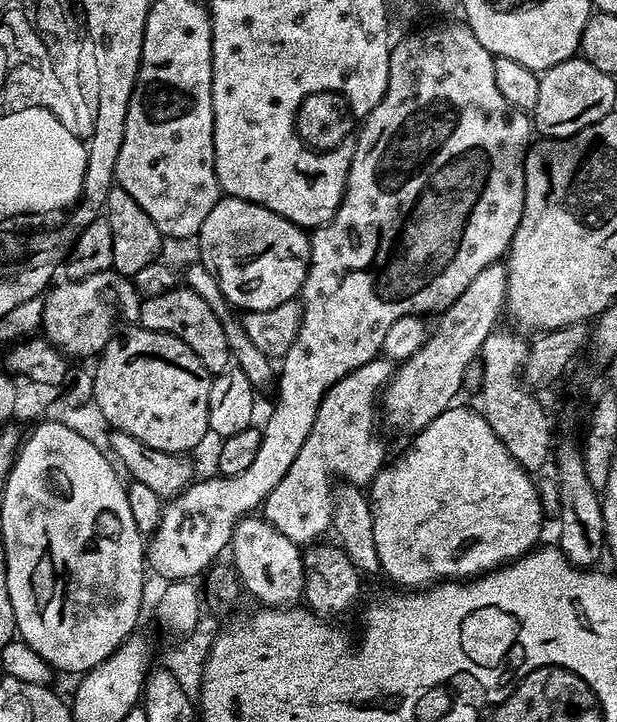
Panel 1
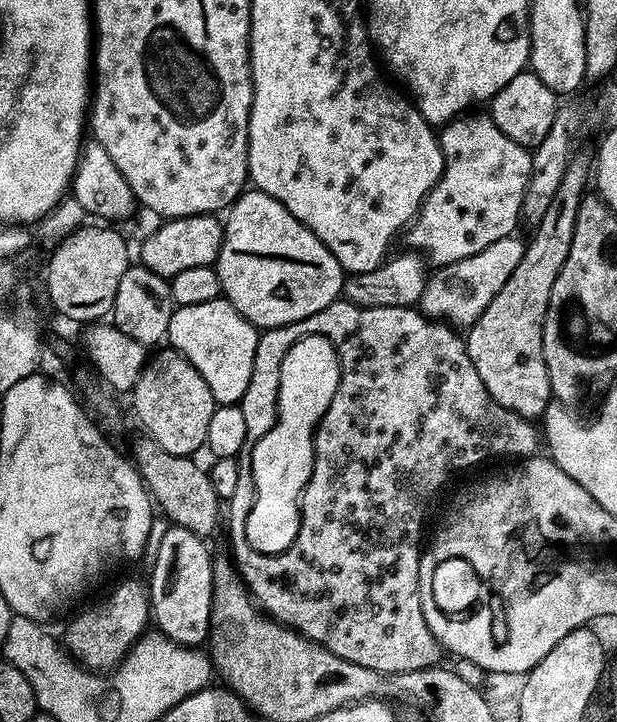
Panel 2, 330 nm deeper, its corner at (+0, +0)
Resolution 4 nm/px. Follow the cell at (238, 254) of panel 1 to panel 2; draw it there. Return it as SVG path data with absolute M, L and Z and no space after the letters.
M245 190L227 209L224 241L215 262L223 299L234 305L257 329L277 328L310 318L330 306L343 293L346 273L338 258L282 202L259 190Z

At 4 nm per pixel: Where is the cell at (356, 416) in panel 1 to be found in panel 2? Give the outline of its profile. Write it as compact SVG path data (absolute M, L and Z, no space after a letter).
M337 298L326 310L314 314L305 320L299 320L292 324L295 328L312 328L322 330L340 356L341 379L334 396L334 401L327 408L326 414L320 420L316 429L315 438L315 465L312 467L311 478L304 488L304 496L301 500L300 529L294 538L294 542L284 552L277 556L262 554L246 542L246 518L252 509L254 502L254 478L252 477L252 464L240 464L238 470L238 487L234 490L234 498L226 502L226 524L228 520L228 540L232 543L231 555L234 557L236 571L244 579L244 584L252 594L252 599L271 619L279 620L281 624L295 628L303 634L307 640L321 644L326 650L330 650L338 658L349 660L352 664L366 666L366 670L378 670L379 672L410 672L431 668L442 656L442 649L424 621L422 606L420 605L420 557L422 555L422 543L420 544L420 531L424 528L424 511L432 500L432 495L448 480L448 471L453 468L460 472L463 468L472 468L480 464L488 455L492 456L520 456L528 458L537 451L536 436L538 440L538 428L531 419L525 418L512 412L509 408L503 408L495 403L489 396L482 378L478 378L478 370L474 370L474 362L468 353L468 346L463 335L457 334L449 325L437 322L424 315L415 307L399 308L398 306L382 306L381 308L362 308L359 304L353 304L350 300Z

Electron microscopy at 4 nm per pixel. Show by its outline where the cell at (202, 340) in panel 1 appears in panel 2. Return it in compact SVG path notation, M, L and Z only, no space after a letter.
M221 298L198 306L173 307L166 340L202 374L206 386L210 386L210 394L221 405L239 404L242 394L246 394L250 370L254 370L257 335L256 325Z

